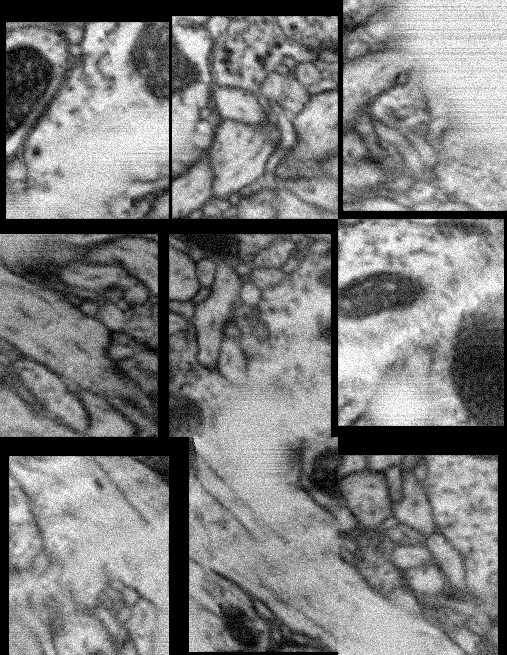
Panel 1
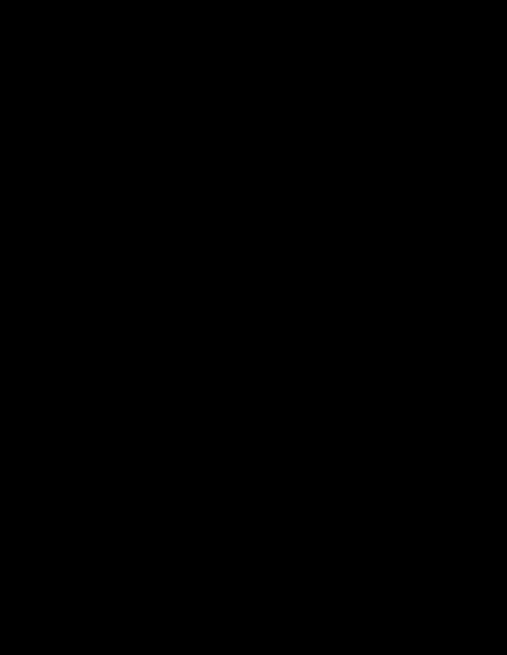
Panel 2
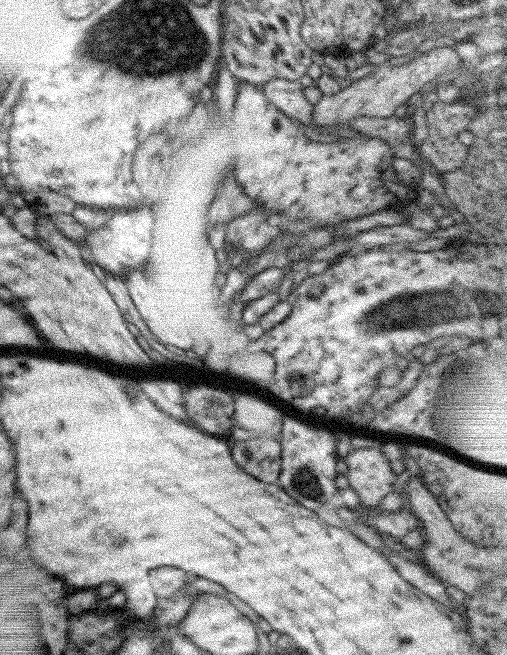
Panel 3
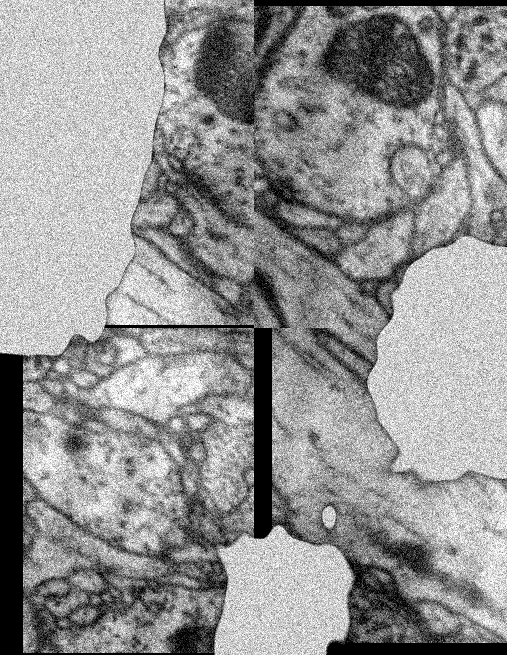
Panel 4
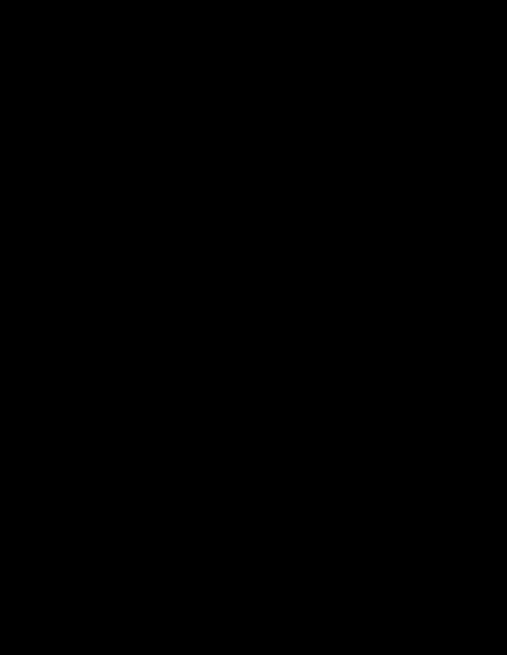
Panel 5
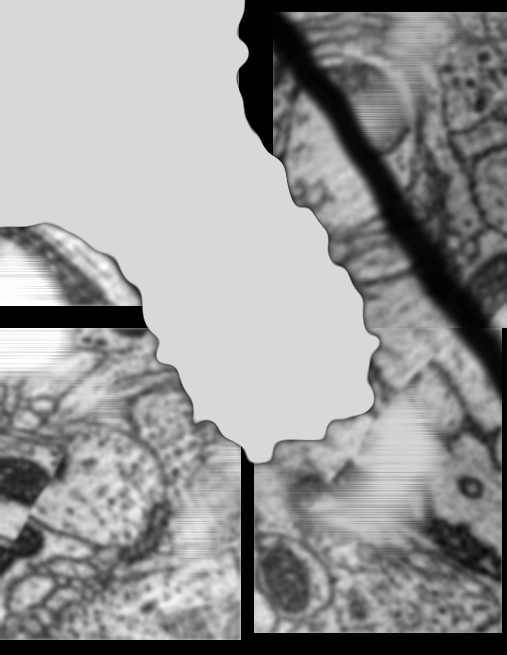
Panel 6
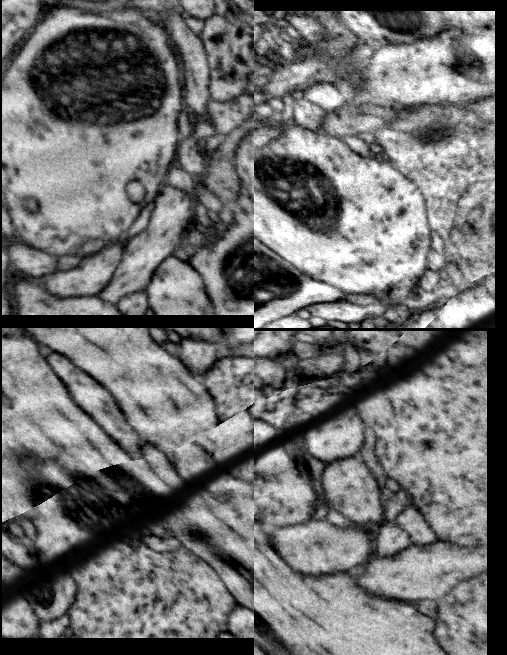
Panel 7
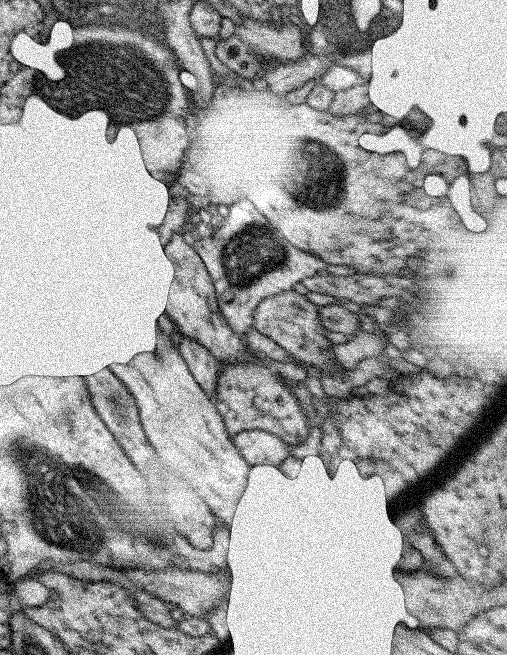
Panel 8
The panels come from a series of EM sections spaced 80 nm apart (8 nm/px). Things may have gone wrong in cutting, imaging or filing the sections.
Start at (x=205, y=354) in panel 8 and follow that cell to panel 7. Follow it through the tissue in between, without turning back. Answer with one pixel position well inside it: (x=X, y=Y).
(x=199, y=357)

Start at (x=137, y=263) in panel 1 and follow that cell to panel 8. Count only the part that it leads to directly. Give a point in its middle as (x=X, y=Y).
(x=187, y=293)

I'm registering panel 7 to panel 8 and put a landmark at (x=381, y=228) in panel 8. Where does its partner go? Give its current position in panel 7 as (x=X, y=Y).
(x=370, y=262)

